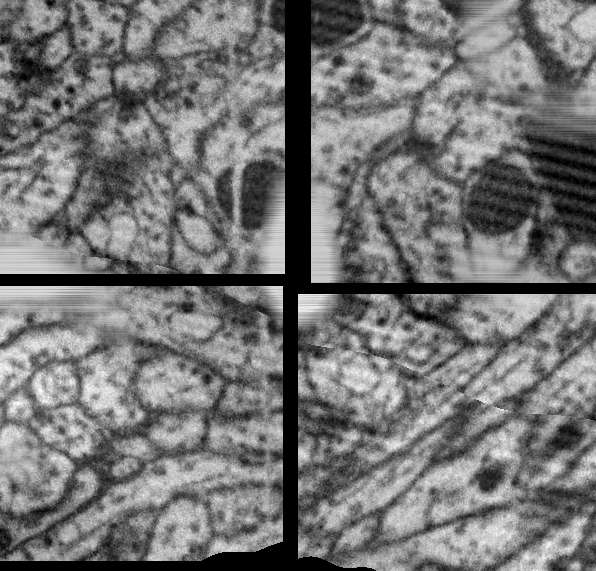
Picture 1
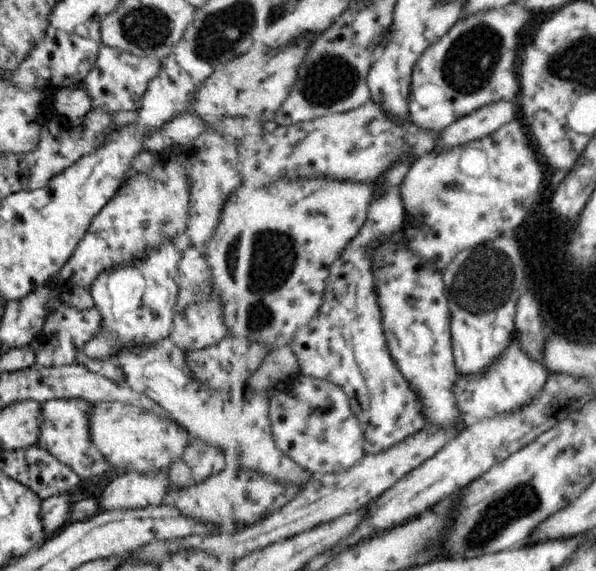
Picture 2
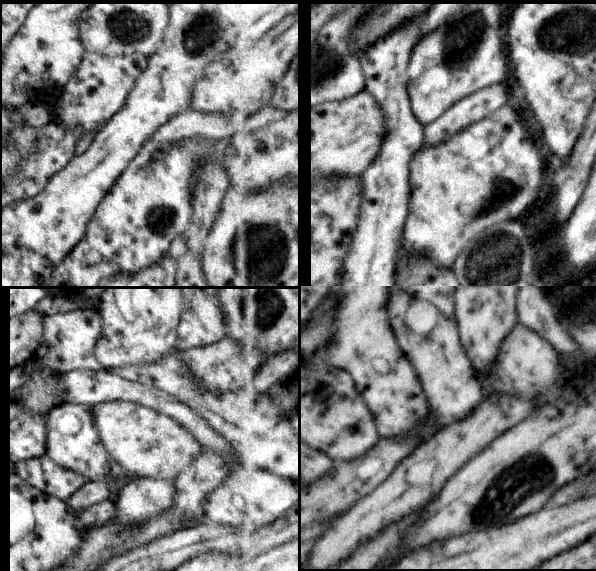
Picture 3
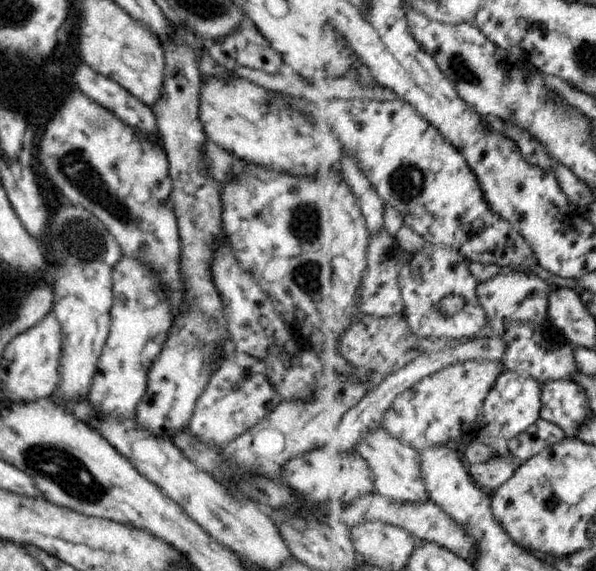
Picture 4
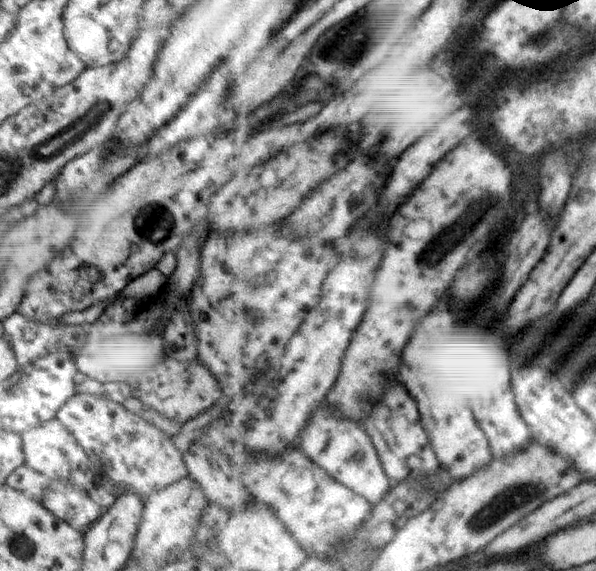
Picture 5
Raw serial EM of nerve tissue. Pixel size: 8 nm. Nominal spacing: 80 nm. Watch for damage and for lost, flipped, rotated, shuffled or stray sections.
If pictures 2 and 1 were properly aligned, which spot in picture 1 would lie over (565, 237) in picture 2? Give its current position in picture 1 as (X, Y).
(579, 148)

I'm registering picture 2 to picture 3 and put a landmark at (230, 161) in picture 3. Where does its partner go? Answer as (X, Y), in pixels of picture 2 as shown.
(238, 167)

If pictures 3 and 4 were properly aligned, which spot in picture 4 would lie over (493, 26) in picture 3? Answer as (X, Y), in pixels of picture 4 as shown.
(75, 3)

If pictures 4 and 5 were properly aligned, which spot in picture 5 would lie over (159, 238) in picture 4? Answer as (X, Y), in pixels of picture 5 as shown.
(405, 273)

